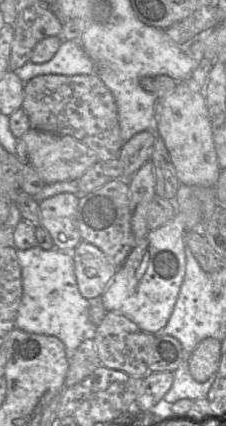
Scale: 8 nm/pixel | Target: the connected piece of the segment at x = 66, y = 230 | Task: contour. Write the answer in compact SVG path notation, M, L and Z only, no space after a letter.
M60 193L39 203L41 225L51 235L55 248L72 252L82 237L77 220L80 198L72 193Z

